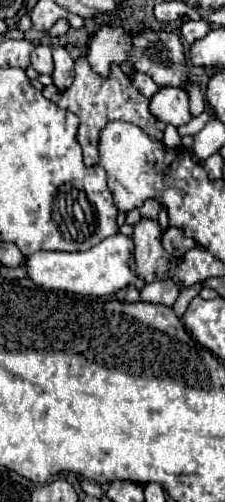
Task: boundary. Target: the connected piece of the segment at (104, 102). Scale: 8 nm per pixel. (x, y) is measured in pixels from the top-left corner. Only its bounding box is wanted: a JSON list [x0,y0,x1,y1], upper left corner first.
[57,56,161,166]

